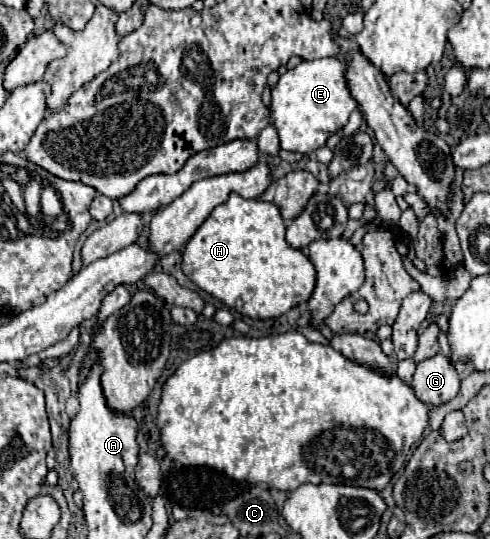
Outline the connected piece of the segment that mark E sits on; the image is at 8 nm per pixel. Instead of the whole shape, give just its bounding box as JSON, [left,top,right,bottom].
[271,58,357,154]

